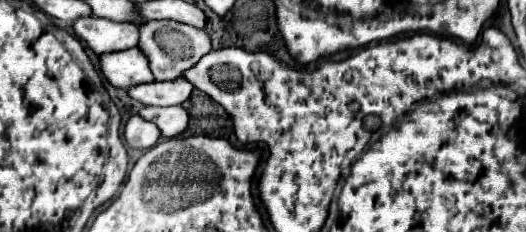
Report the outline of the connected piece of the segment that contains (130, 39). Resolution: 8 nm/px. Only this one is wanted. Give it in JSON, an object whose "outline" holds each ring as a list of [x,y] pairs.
{"outline":[[[80,16],[72,24],[74,34],[86,42],[90,50],[100,52],[116,52],[124,48],[136,46],[138,28],[130,22],[114,22],[100,16]]]}

